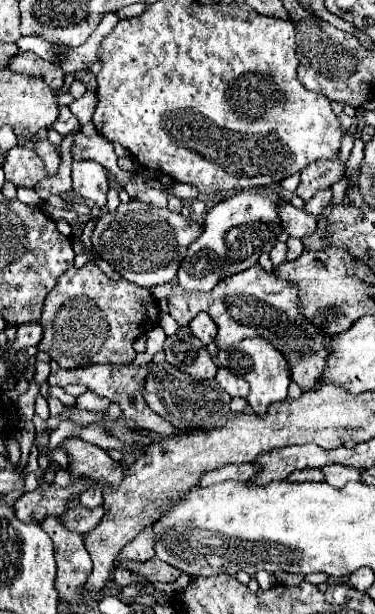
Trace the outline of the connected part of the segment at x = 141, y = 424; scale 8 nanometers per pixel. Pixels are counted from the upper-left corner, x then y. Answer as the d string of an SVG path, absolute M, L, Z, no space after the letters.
M50 362L52 372L48 376L48 384L50 386L68 386L68 384L84 384L88 390L120 404L124 418L126 420L134 420L134 428L138 430L148 430L154 434L162 434L162 436L174 436L178 430L174 426L170 426L166 420L162 420L162 416L158 416L156 412L152 412L142 396L142 384L146 378L146 366L118 366L118 364L98 364L98 366L88 366L88 368L78 368L78 370L60 370L54 362Z

